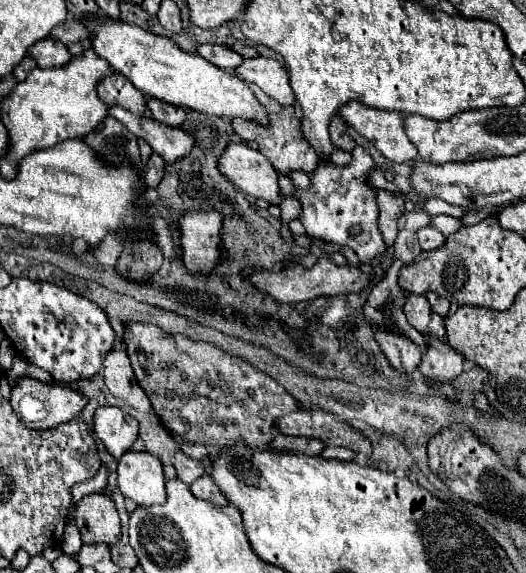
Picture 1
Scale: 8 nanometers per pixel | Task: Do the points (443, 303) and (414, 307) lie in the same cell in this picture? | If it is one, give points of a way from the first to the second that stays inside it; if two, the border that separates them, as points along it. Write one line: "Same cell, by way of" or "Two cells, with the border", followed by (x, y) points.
Two cells, with the border (425, 295), (427, 297), (427, 300), (429, 301), (429, 304), (431, 305), (431, 310), (439, 314), (439, 316), (442, 316), (444, 319)

